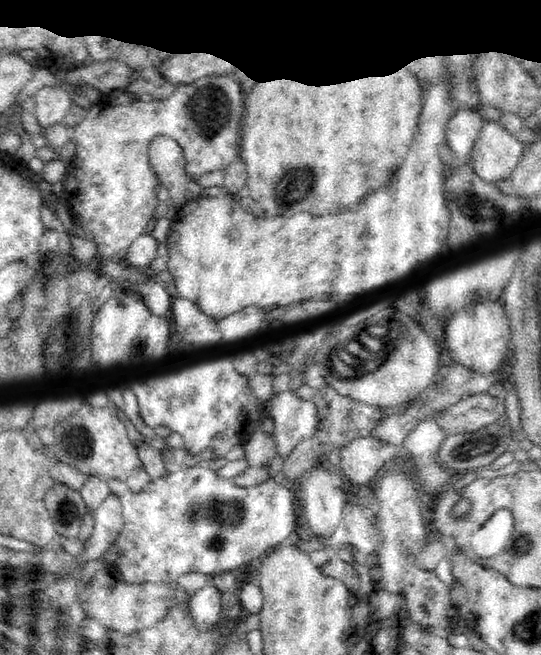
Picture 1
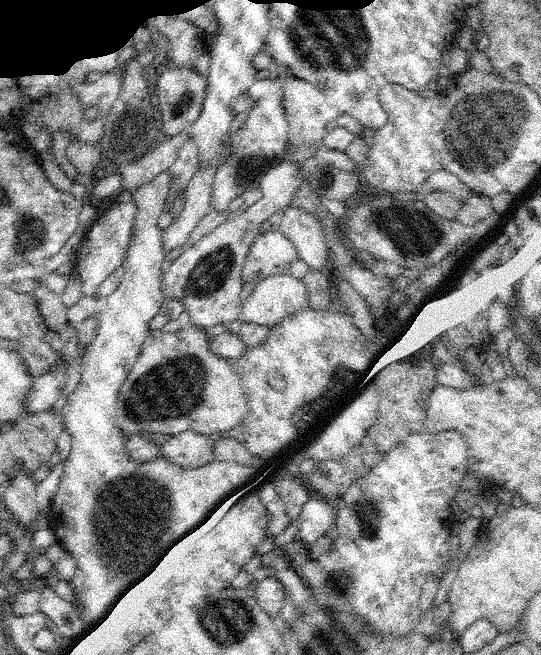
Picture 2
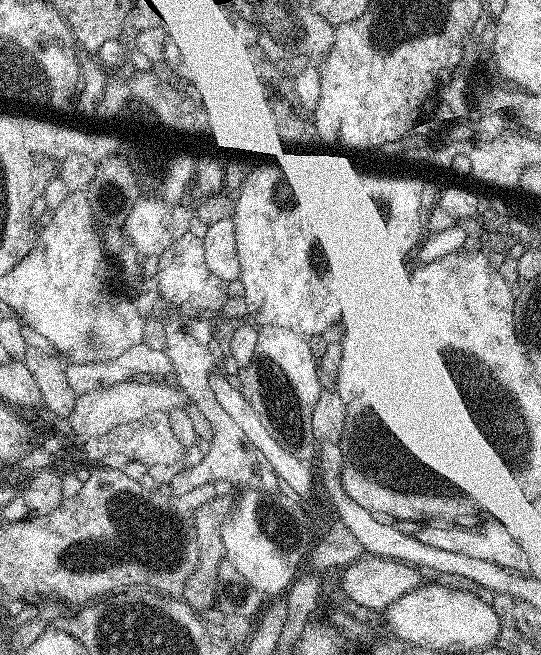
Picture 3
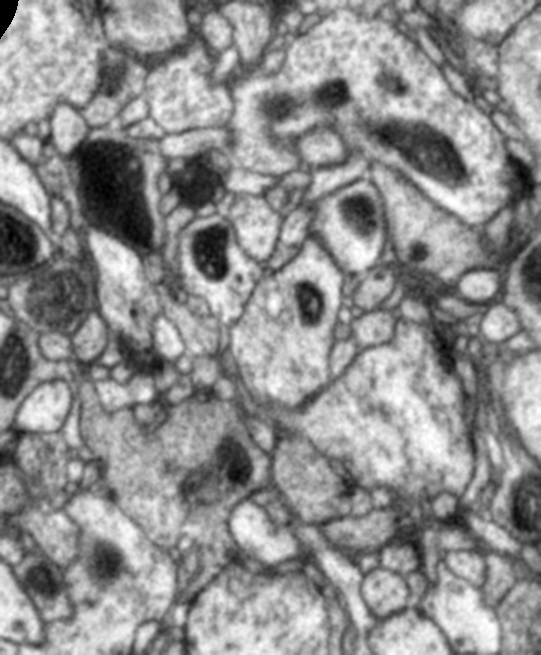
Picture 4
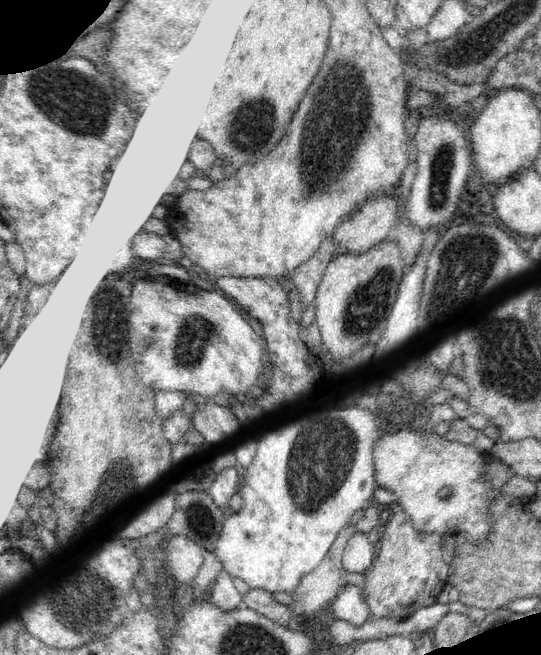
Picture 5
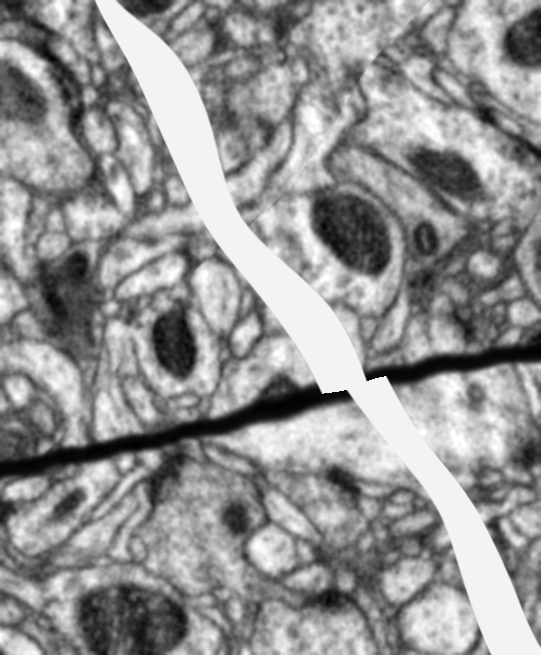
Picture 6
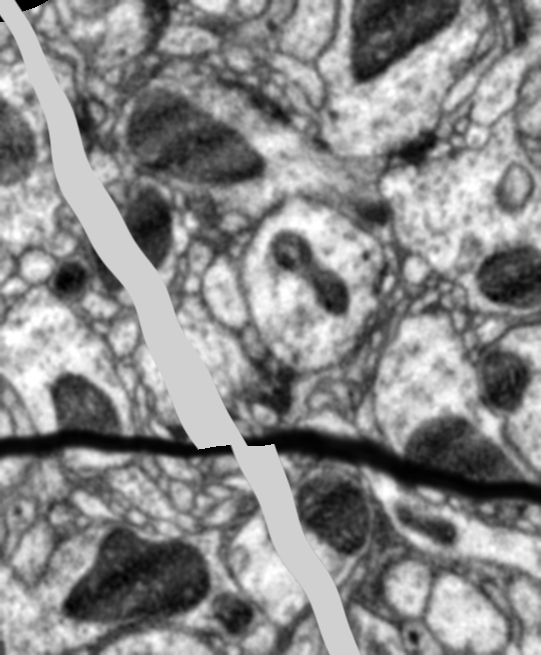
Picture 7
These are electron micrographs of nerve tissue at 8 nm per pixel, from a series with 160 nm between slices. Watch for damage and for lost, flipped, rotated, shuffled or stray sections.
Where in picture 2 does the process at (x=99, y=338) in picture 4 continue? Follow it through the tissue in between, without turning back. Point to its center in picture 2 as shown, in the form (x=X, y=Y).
(x=157, y=161)

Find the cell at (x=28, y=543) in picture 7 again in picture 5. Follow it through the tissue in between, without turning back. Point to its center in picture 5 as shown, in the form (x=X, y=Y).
(x=528, y=457)

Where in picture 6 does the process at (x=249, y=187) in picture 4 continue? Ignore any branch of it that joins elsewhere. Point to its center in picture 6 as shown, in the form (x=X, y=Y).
(x=170, y=271)

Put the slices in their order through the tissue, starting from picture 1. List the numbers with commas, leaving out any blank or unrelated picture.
1, 5, 7, 3, 2, 6, 4

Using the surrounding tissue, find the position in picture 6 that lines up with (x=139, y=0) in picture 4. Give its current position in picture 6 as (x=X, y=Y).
(x=20, y=120)

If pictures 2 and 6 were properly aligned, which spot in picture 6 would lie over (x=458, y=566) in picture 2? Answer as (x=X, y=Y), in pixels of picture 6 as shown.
(x=538, y=110)

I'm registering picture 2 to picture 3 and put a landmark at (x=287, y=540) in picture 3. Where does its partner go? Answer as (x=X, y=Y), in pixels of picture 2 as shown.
(x=8, y=408)

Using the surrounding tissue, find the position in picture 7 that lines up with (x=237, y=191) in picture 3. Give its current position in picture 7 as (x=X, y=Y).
(x=228, y=251)

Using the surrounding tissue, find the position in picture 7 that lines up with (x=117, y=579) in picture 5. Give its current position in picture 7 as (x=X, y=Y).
(x=12, y=181)

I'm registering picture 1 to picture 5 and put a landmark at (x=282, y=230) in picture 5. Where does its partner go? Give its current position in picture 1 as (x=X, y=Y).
(x=280, y=275)

